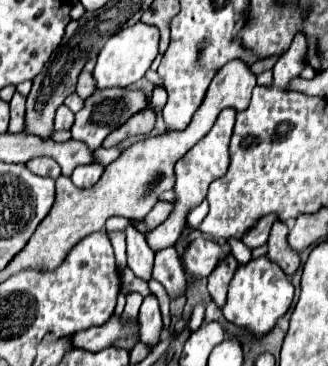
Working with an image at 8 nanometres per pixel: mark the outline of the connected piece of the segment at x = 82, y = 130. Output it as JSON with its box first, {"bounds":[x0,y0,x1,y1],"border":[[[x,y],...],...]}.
{"bounds":[72,88,148,150],"border":[[[130,88],[96,90],[90,98],[86,98],[84,108],[80,112],[76,112],[76,120],[72,126],[72,138],[82,140],[86,146],[90,146],[90,150],[96,150],[96,148],[100,148],[102,140],[112,130],[122,126],[128,118],[132,118],[134,114],[138,114],[144,108],[148,108],[148,98],[142,90],[130,90]]]}

